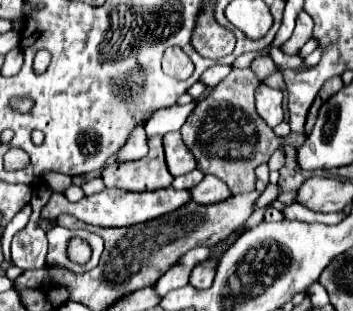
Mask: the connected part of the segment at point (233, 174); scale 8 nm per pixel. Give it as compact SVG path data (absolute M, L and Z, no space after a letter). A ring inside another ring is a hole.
M232 69L232 73L220 85L216 85L206 99L198 103L180 129L182 141L198 161L198 169L222 179L234 195L256 189L254 171L258 165L268 163L276 149L286 143L294 149L300 149L302 145L300 135L292 133L288 139L284 139L278 137L268 125L264 125L264 119L256 113L256 85L260 85L260 79L252 69Z

